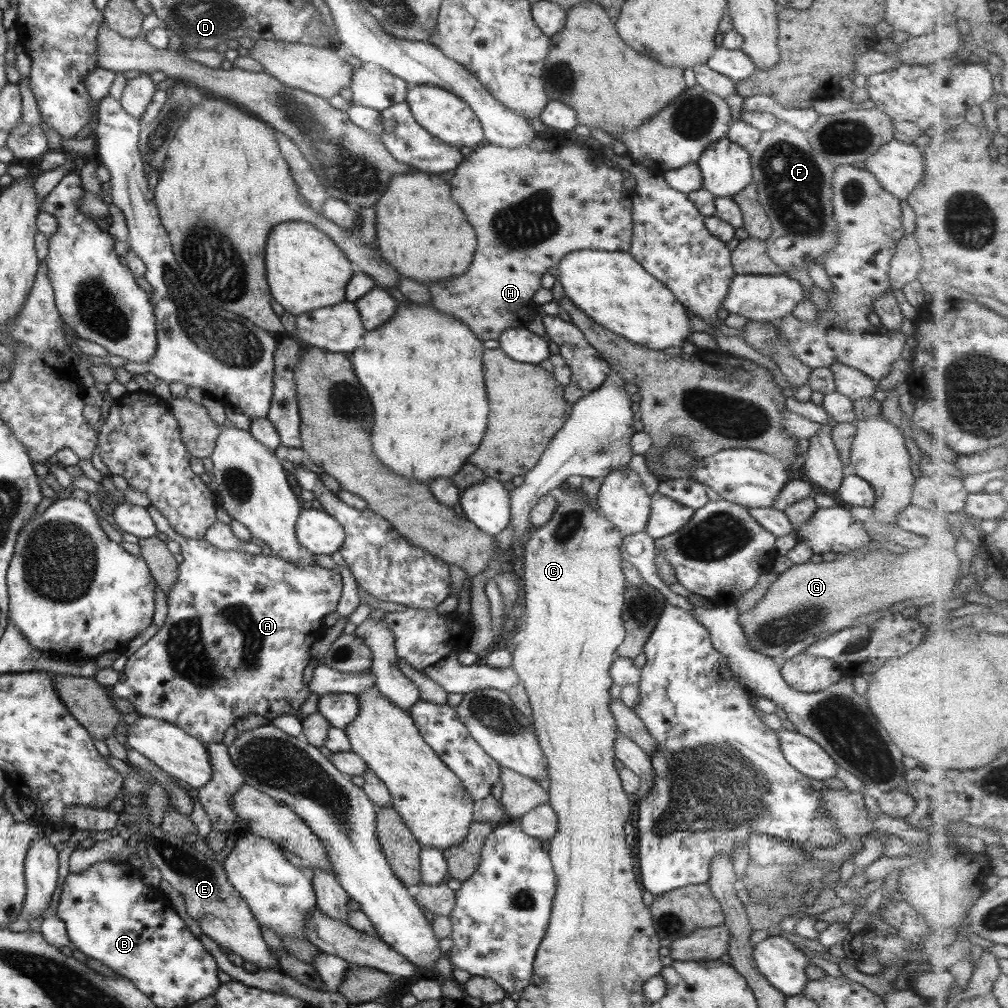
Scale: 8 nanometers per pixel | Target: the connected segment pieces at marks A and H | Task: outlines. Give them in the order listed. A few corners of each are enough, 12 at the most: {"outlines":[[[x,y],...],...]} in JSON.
{"outlines":[[[185,542],[111,688],[221,743],[298,718],[338,570]],[[533,136],[462,156],[477,234],[427,283],[477,340],[527,328],[573,250],[628,253],[625,174]]]}

